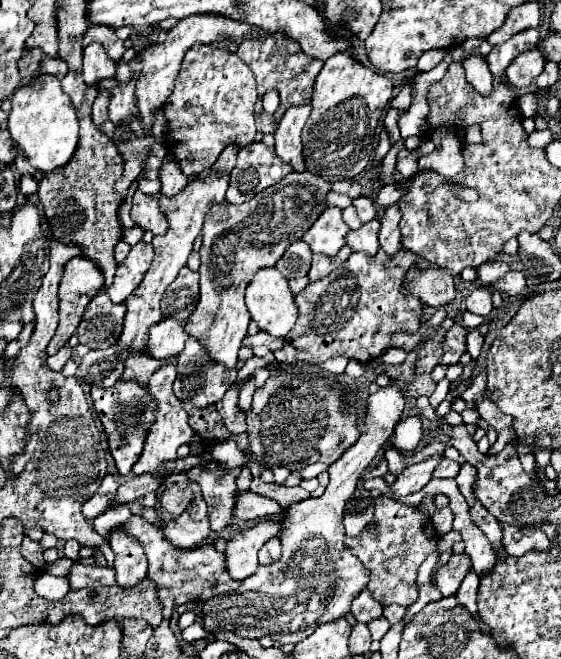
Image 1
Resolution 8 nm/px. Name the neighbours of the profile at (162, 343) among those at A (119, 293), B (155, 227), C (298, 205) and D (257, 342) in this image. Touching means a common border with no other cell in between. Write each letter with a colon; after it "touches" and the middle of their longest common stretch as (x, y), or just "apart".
A: apart
B: apart
C: touches (185, 329)
D: apart

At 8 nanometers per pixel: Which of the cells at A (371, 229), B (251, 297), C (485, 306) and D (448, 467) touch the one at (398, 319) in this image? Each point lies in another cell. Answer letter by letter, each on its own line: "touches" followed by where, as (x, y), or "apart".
A: touches (366, 253)
B: touches (296, 318)
C: apart
D: apart

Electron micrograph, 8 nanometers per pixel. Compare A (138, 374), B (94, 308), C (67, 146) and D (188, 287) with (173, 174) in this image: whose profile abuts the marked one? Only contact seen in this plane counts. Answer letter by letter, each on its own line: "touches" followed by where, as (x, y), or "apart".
A: touches (176, 193)
B: apart
C: apart
D: apart

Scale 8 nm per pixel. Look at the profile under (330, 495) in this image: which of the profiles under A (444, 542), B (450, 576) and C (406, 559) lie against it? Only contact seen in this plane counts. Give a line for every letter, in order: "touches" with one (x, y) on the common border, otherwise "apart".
A: apart
B: apart
C: touches (356, 555)

